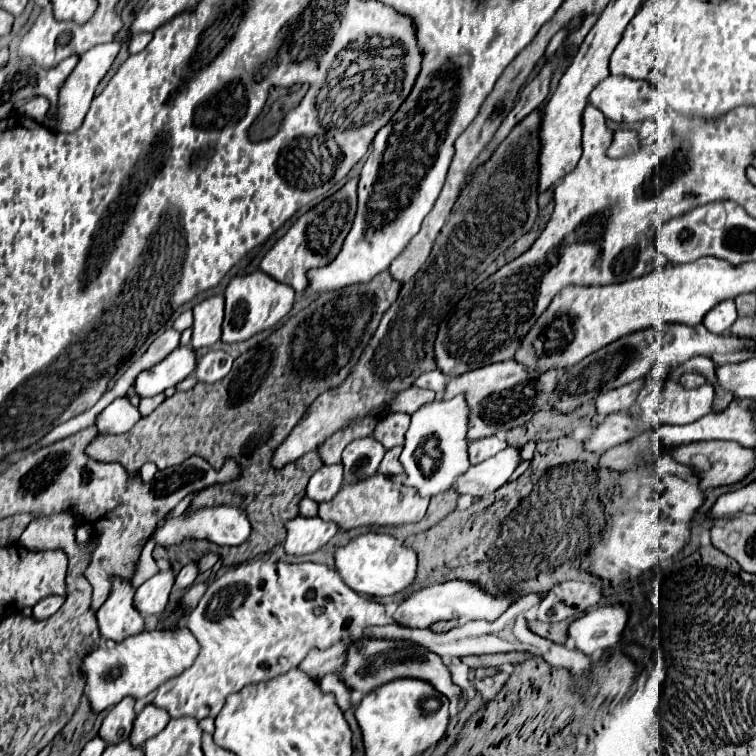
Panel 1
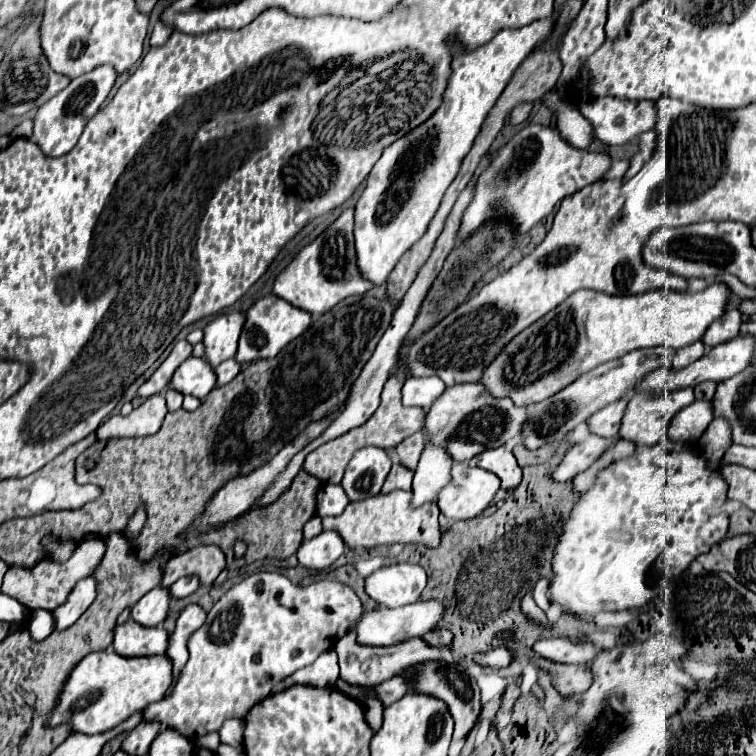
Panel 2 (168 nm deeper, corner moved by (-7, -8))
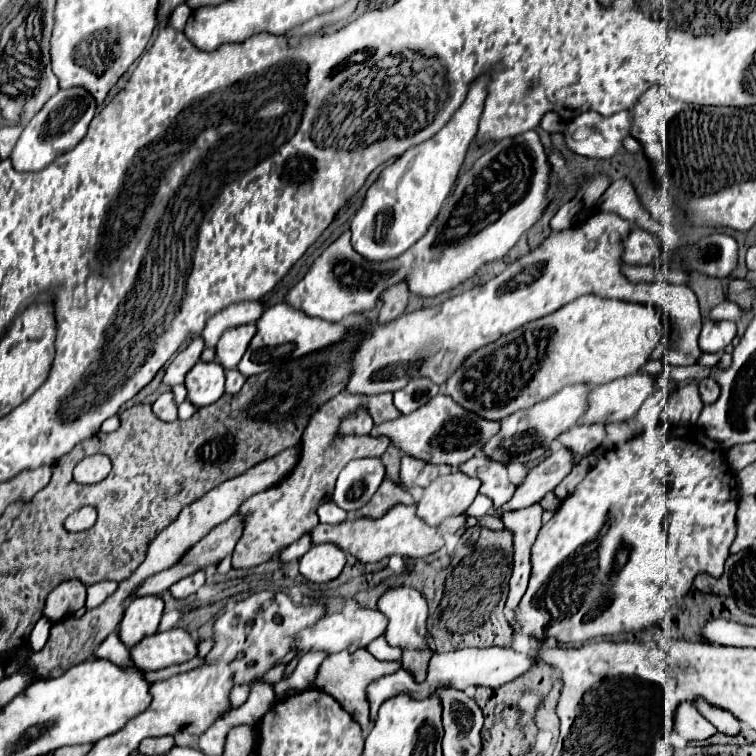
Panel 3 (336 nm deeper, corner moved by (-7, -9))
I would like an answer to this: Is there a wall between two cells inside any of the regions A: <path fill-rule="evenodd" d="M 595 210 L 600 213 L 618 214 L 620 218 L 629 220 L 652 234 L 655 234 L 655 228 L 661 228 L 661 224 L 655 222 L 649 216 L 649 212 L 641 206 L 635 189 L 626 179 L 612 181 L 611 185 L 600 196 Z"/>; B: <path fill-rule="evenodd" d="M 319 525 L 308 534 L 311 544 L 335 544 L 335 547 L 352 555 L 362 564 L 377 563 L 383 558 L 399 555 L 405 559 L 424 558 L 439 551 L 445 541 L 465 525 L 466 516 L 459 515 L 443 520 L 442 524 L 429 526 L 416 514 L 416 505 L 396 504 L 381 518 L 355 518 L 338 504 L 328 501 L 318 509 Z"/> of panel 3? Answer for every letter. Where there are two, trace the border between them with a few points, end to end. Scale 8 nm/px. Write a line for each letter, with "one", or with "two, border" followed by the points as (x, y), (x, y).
A: one
B: two, border (350, 515), (339, 523), (320, 523)

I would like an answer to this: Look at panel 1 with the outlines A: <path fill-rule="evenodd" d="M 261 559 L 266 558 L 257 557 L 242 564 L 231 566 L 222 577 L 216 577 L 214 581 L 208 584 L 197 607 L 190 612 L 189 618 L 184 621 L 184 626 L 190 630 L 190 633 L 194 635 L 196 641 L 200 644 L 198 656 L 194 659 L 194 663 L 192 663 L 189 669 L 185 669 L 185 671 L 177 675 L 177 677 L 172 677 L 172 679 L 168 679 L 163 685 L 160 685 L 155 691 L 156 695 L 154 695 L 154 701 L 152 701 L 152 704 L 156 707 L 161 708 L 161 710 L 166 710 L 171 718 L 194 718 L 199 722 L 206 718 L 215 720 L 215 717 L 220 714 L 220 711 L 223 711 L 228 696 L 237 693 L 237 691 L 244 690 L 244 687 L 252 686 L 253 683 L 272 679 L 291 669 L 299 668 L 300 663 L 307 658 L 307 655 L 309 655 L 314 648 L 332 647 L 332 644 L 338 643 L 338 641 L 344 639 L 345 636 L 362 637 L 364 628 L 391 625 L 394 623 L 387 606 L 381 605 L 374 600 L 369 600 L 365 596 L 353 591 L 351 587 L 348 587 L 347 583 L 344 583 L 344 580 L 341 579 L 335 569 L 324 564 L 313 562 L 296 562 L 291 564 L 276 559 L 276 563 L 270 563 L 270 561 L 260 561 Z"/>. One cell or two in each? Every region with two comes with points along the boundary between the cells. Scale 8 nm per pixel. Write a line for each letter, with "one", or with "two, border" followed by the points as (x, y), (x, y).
A: one

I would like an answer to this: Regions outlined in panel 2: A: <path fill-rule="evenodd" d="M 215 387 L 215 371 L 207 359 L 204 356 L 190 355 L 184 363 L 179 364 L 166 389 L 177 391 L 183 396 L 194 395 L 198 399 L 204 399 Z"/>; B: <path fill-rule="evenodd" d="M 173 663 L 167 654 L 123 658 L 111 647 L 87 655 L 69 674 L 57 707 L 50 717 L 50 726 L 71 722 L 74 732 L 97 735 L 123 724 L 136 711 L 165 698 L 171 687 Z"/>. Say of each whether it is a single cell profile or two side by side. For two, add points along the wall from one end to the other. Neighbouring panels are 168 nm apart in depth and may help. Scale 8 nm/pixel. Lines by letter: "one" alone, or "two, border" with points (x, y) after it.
A: one
B: one

